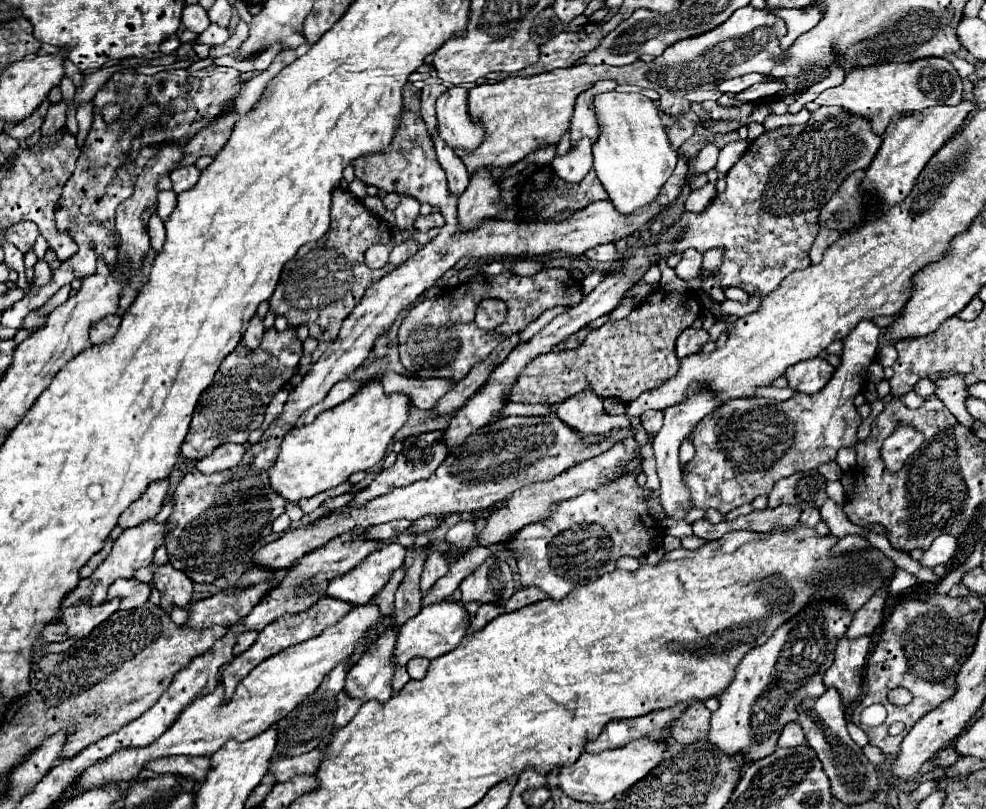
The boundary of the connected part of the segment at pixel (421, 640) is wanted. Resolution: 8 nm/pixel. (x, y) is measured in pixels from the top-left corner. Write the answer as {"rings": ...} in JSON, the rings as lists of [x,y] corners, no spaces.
{"rings":[[[449,599],[437,601],[433,605],[423,607],[415,617],[411,617],[407,623],[399,627],[397,635],[397,647],[395,647],[395,665],[407,665],[409,659],[413,657],[427,657],[427,659],[437,659],[439,655],[445,655],[453,651],[463,635],[467,633],[467,609],[463,603],[455,603]]]}

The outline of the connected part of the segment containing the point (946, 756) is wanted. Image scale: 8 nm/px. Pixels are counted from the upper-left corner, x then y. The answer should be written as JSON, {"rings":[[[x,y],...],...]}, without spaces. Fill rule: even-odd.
{"rings":[[[948,746],[937,755],[937,761],[935,761],[935,763],[937,763],[939,767],[943,767],[943,769],[945,769],[945,767],[953,765],[957,759],[959,759],[959,755],[955,753],[955,747]]]}

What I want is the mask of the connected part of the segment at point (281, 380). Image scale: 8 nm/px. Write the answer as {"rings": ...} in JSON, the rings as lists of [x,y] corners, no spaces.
{"rings":[[[293,327],[283,333],[277,333],[275,329],[265,331],[259,349],[253,353],[247,353],[239,345],[221,363],[213,383],[201,395],[189,433],[181,445],[181,455],[187,459],[203,459],[223,443],[245,443],[249,433],[263,423],[265,407],[271,397],[295,375],[301,355],[301,341]]]}

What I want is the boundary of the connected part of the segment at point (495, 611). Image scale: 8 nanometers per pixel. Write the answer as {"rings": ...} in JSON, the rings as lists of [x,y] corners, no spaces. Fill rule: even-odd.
{"rings":[[[479,605],[479,611],[475,615],[469,617],[469,625],[471,629],[483,629],[491,619],[495,619],[497,615],[501,615],[499,605]]]}

